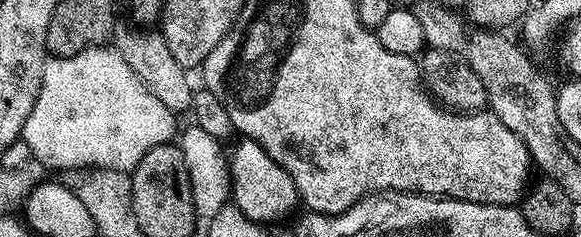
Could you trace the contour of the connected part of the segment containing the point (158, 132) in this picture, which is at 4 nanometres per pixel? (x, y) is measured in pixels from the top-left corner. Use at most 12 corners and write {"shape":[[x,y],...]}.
{"shape":[[117,48],[47,60],[20,141],[131,174],[175,110]]}

